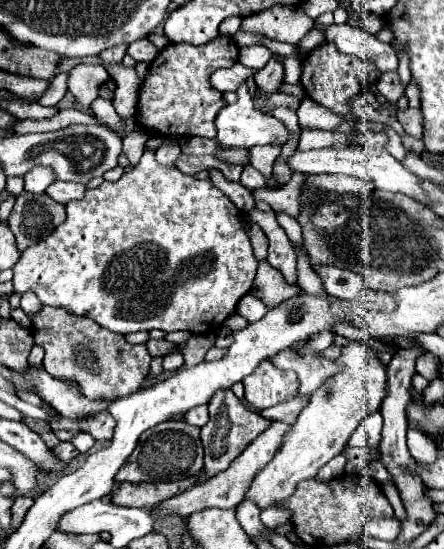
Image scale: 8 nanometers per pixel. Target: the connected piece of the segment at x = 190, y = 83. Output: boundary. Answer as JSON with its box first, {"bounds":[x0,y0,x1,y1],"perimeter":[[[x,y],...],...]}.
{"bounds":[135,36,239,138],"perimeter":[[[217,36],[203,46],[169,44],[163,48],[149,64],[151,76],[147,76],[147,88],[139,90],[135,120],[143,126],[141,130],[165,138],[215,138],[215,116],[227,102],[223,94],[209,84],[209,76],[217,68],[231,68],[237,62],[237,54],[239,50],[229,36]]]}

